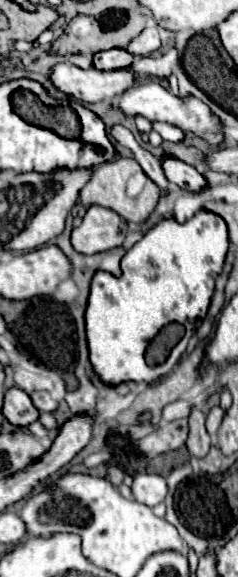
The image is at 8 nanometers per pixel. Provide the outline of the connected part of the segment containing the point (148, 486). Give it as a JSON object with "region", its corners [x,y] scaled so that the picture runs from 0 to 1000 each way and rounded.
{"region":[[[563,820],[563,837],[555,837],[555,865],[580,872],[605,872],[622,879],[664,875],[672,868],[689,868],[706,854],[697,834],[672,823],[639,823],[639,820]]]}

